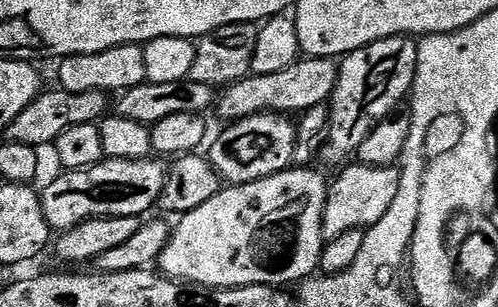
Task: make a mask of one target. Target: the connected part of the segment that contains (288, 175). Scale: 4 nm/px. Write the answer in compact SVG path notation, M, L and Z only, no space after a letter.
M307 167L305 169L288 168L282 173L271 177L260 179L256 183L244 183L243 185L232 185L224 187L208 203L196 207L196 211L188 211L177 218L178 226L173 226L168 243L164 251L158 256L156 265L165 276L174 281L181 281L187 285L203 285L205 289L235 289L236 287L248 287L249 285L272 285L275 287L290 287L290 284L301 283L319 272L321 253L324 246L322 235L322 216L326 206L326 194L328 192L327 178L322 178L317 173L317 168Z

